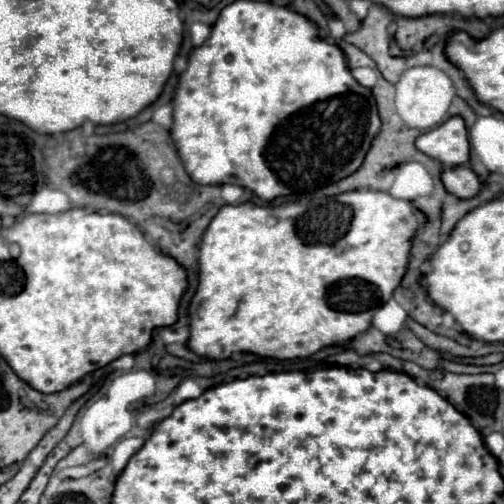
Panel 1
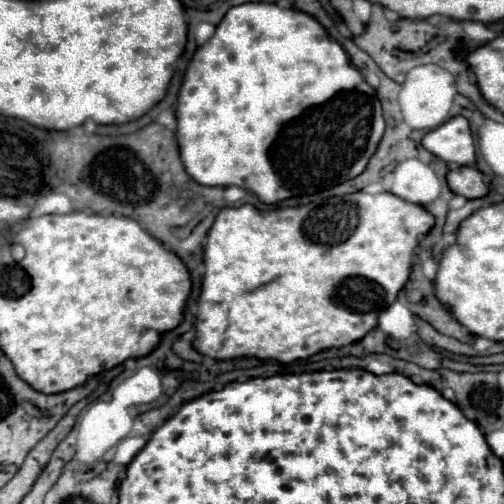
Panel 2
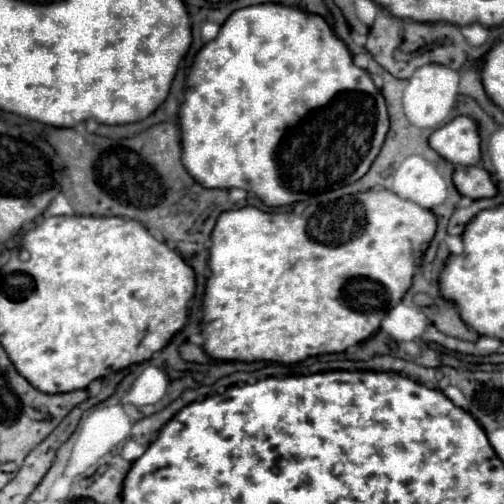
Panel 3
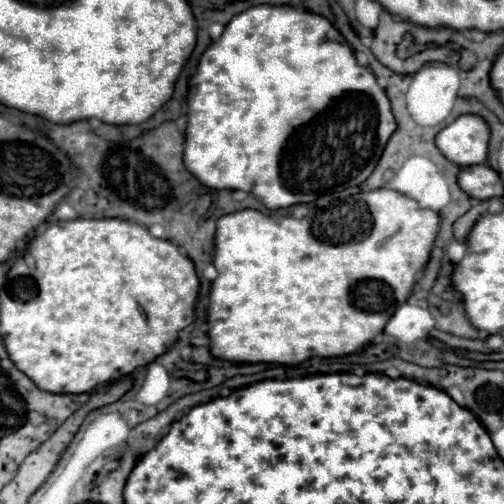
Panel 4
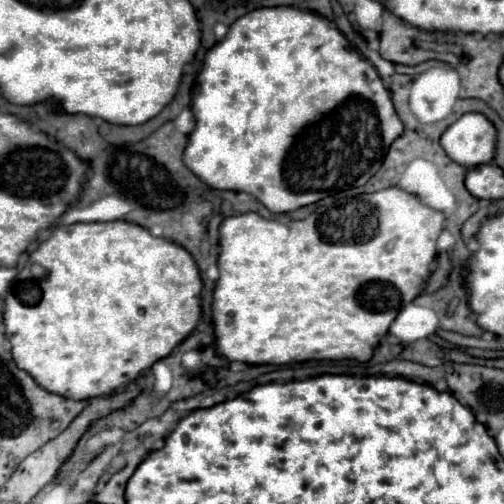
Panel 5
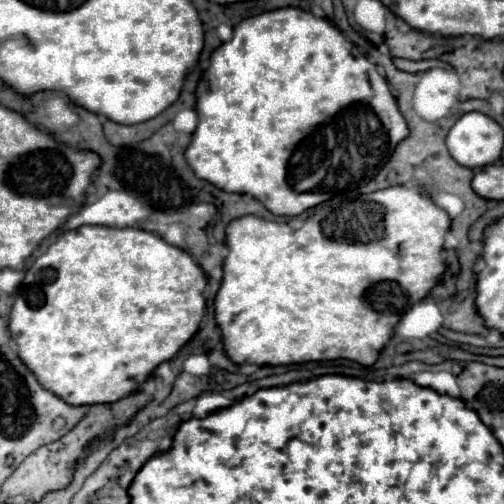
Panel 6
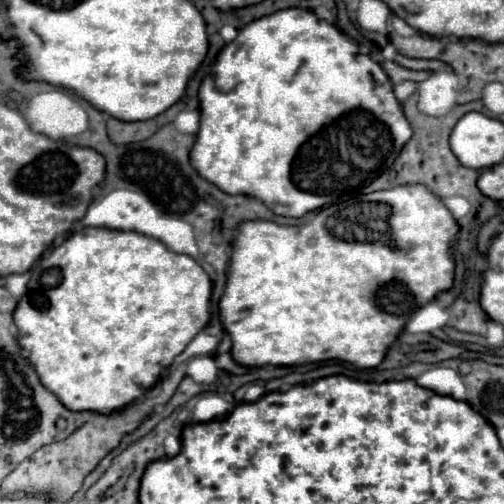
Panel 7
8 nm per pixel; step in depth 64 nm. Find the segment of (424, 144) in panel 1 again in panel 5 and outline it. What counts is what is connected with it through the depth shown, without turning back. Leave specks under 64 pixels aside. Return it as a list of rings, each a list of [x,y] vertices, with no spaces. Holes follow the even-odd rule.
[[[468,112],[442,134],[440,144],[456,164],[472,168],[494,160],[496,138],[496,126],[484,114]]]

